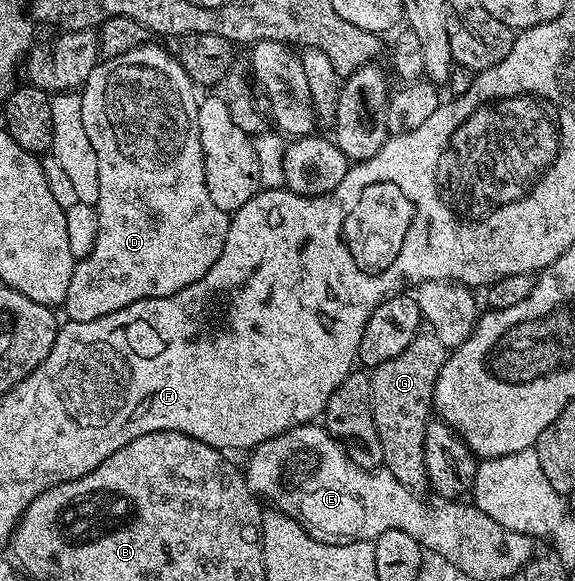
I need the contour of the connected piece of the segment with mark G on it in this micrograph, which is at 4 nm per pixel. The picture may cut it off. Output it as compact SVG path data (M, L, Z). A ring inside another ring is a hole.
M420 328L418 334L405 351L385 363L374 366L371 375L371 410L377 427L377 435L381 439L381 455L383 456L382 468L388 469L405 487L414 493L422 494L428 488L427 472L425 471L425 427L433 417L433 402L435 399L435 384L441 373L441 367L446 363L449 351L441 339L431 328Z

